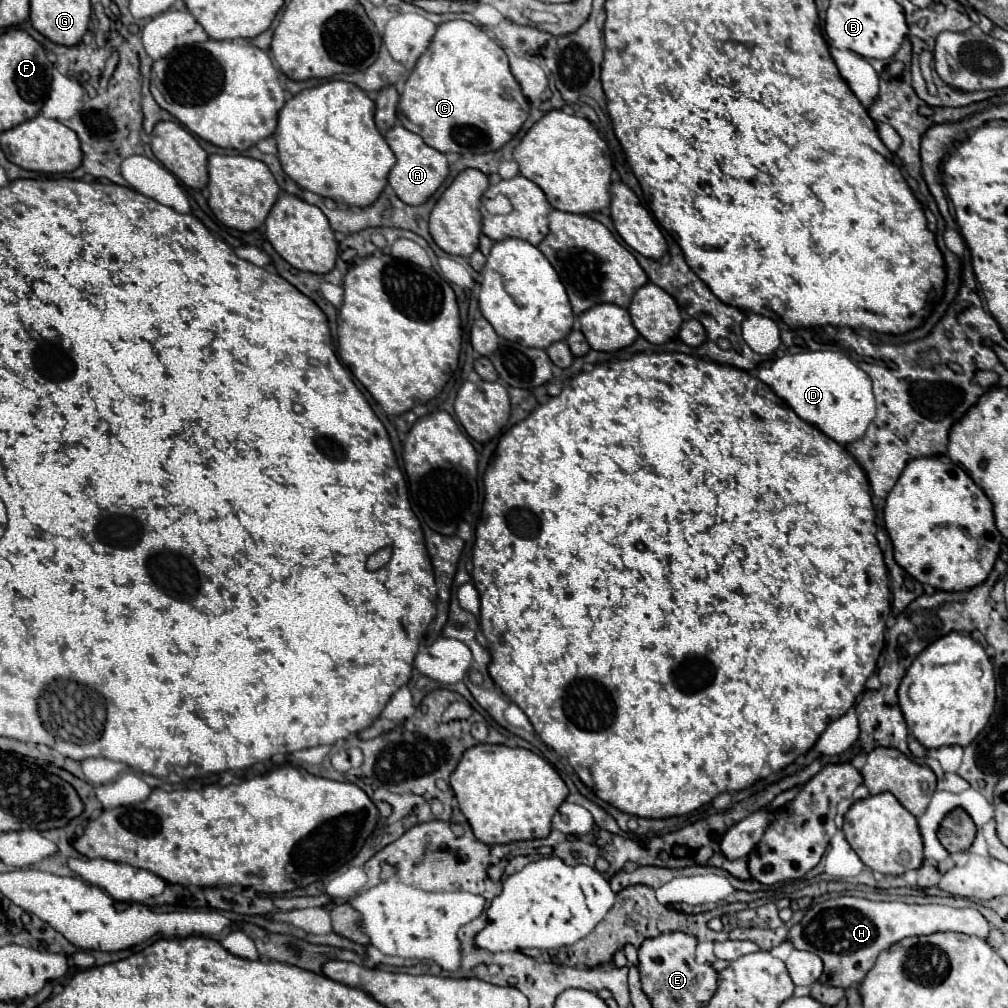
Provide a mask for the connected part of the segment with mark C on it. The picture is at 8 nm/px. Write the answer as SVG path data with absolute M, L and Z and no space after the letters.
M465 20L443 22L425 54L411 70L405 88L399 98L397 116L409 132L415 132L423 142L439 152L457 152L461 156L485 154L499 150L507 144L523 126L529 116L529 100L523 96L519 82L509 70L509 58L505 50L487 36L487 32Z

